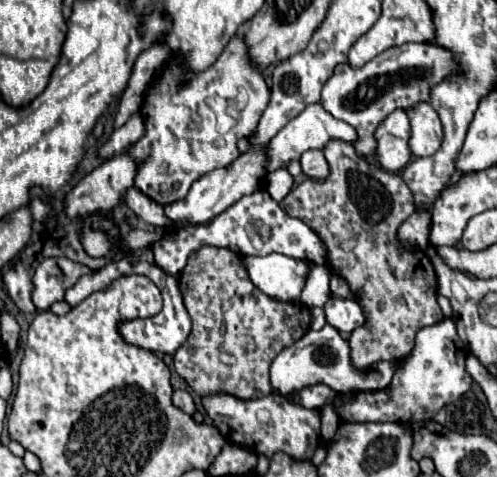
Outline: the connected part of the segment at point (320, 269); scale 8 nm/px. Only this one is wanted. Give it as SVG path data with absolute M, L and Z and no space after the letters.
M312 264L308 282L302 290L300 302L314 308L314 306L324 306L326 300L330 298L330 270L328 266L316 266Z

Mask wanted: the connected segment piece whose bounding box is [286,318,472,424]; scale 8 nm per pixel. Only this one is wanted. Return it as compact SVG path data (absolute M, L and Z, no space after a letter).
M444 318L438 324L426 326L416 334L416 346L408 358L404 358L386 390L368 390L338 394L330 386L306 386L298 394L288 394L286 398L304 408L322 410L326 404L332 404L342 422L426 422L436 416L436 412L450 402L456 402L464 392L470 390L472 378L464 368L466 346L456 334L456 326L450 318Z

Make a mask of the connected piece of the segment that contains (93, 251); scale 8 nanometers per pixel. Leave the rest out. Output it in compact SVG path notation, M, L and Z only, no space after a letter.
M84 230L82 232L82 244L86 254L98 258L98 256L106 256L110 252L110 240L106 238L106 234L102 232L94 232L94 230Z

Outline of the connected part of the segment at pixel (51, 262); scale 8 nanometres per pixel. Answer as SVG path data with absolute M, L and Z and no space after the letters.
M46 258L34 274L34 304L38 310L48 310L54 302L64 298L66 292L66 284L64 284L64 272L60 270L56 258Z

